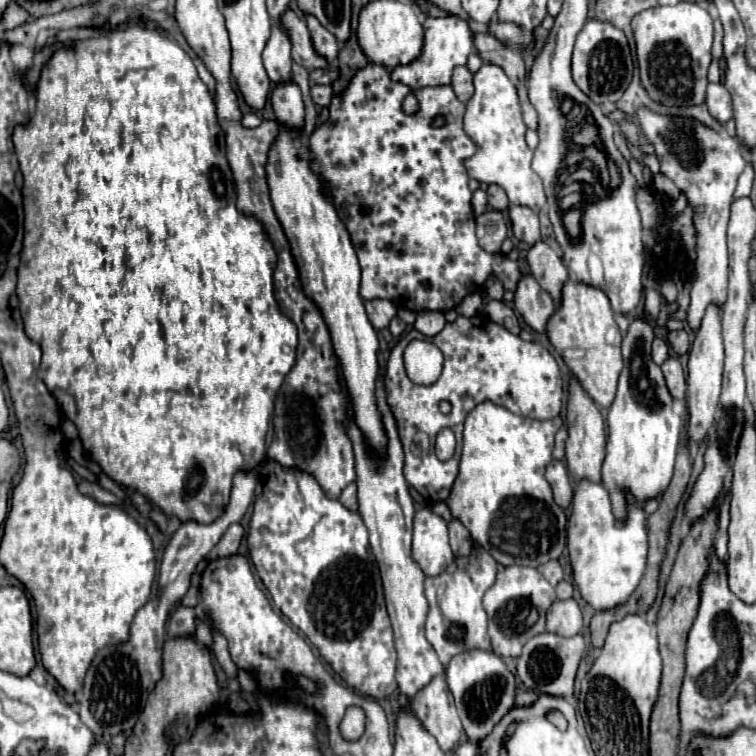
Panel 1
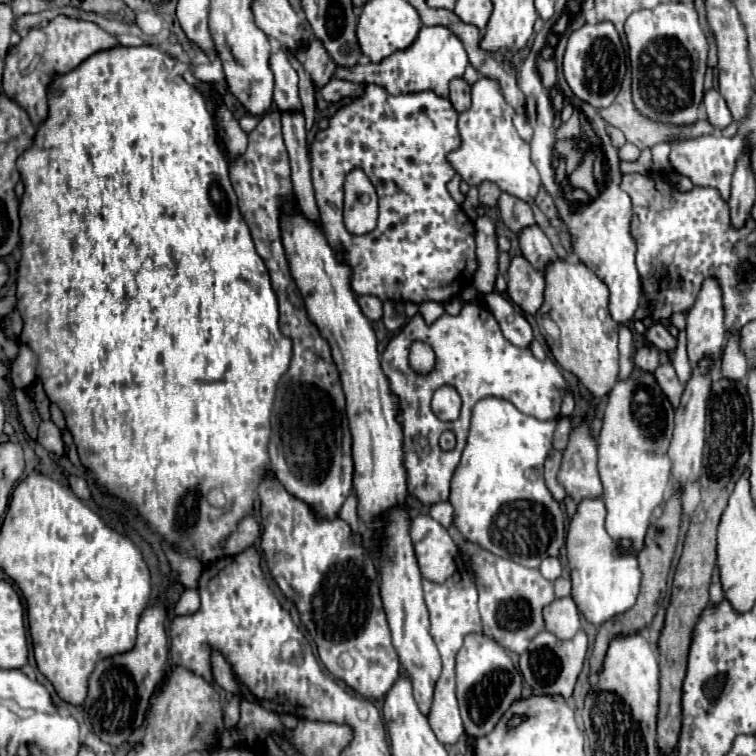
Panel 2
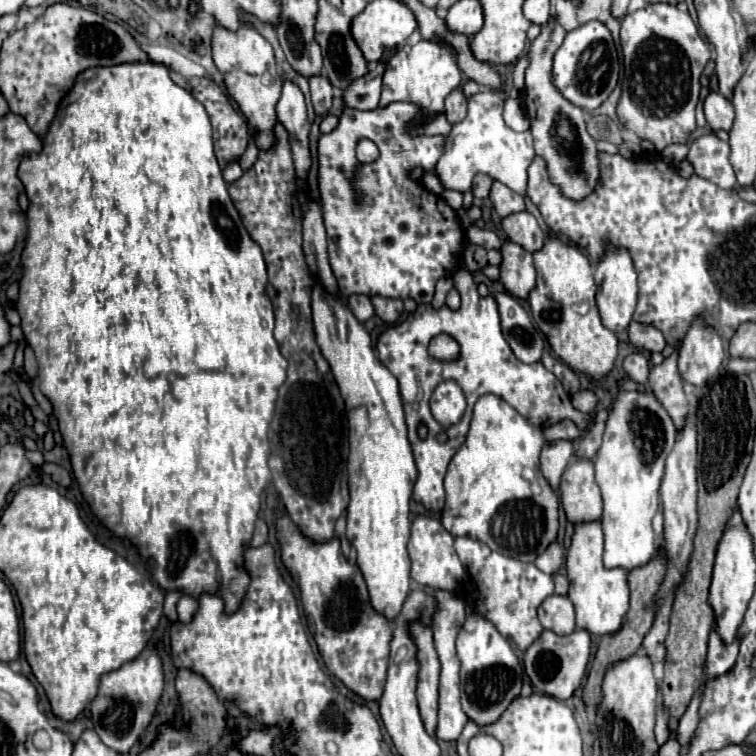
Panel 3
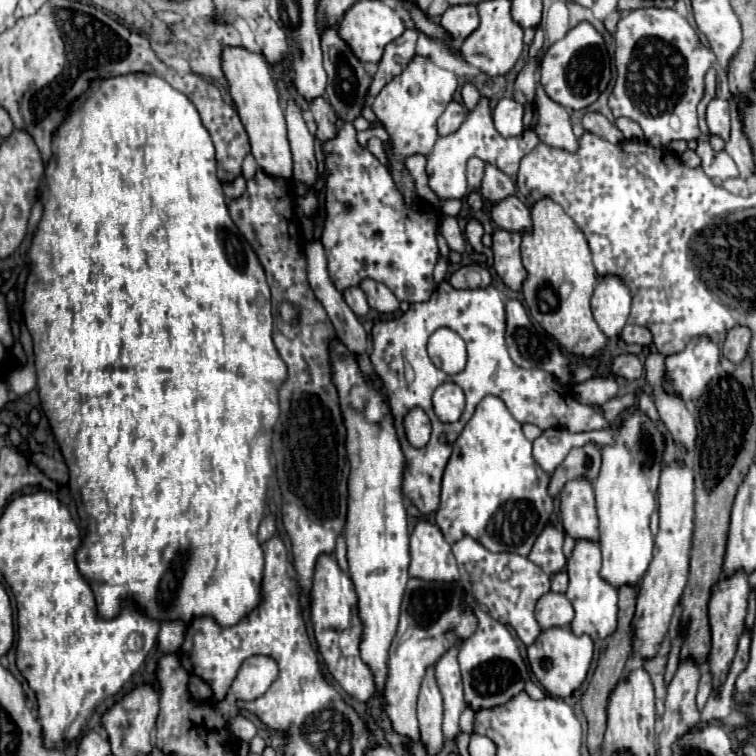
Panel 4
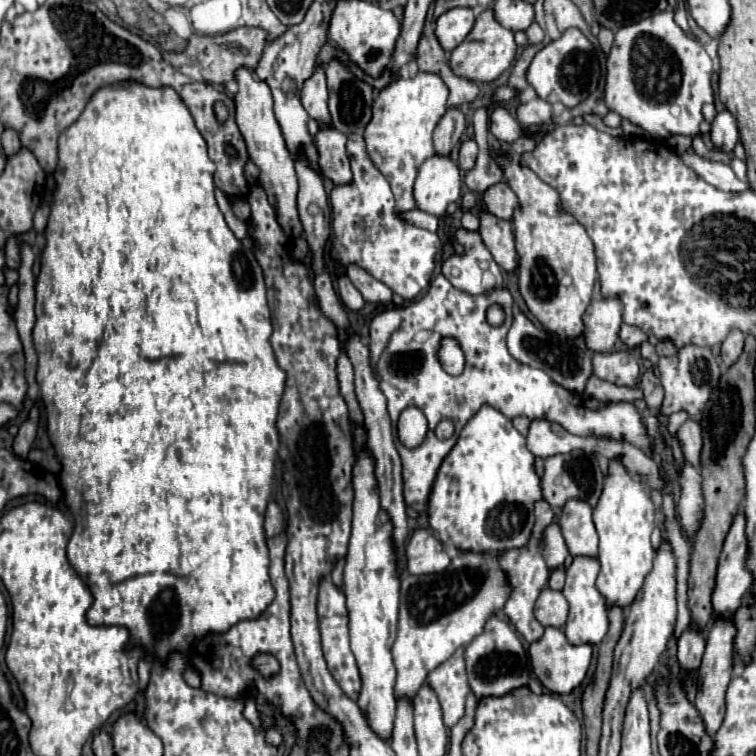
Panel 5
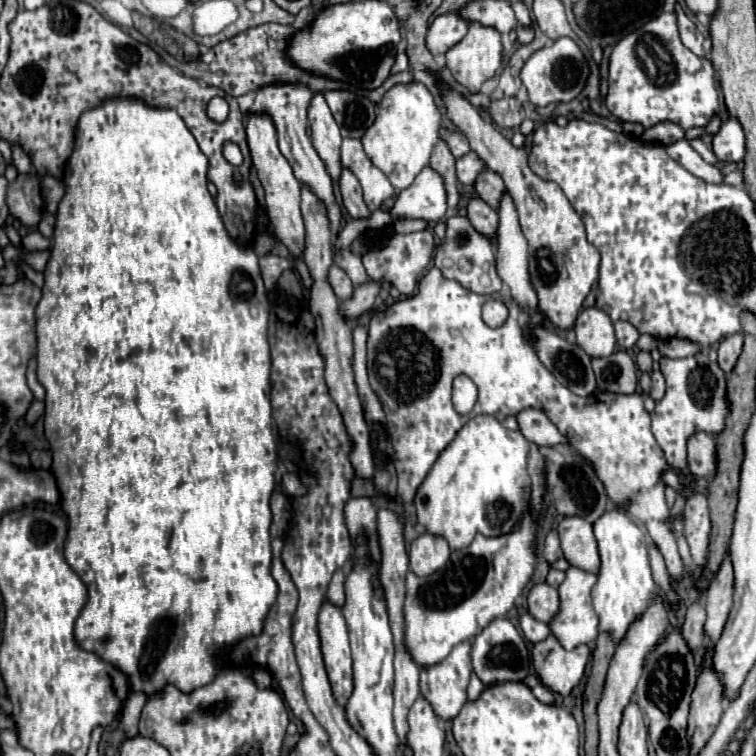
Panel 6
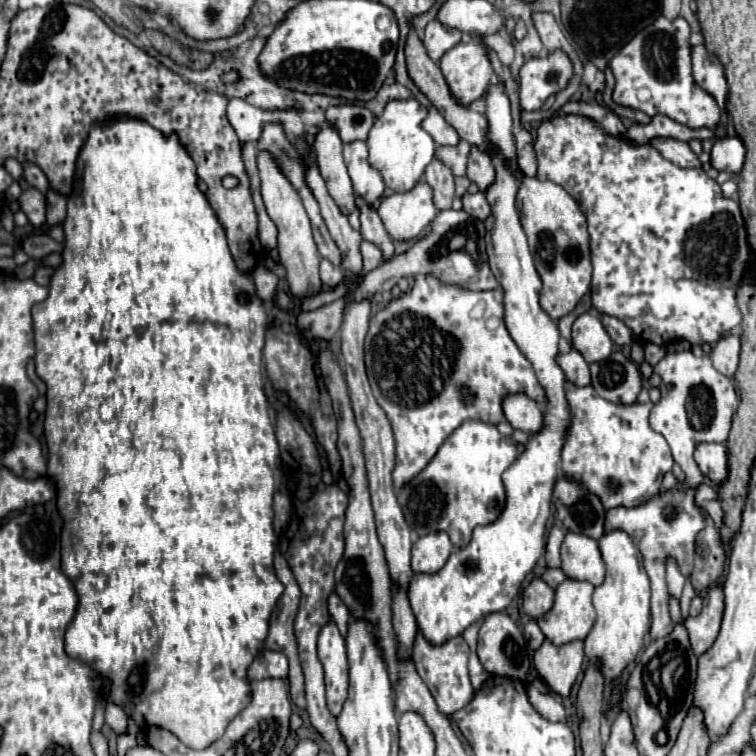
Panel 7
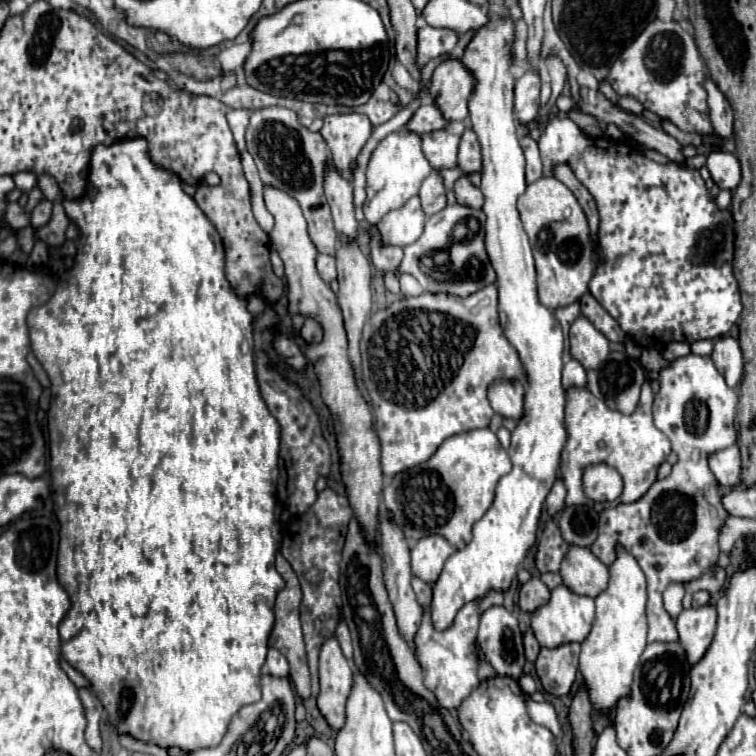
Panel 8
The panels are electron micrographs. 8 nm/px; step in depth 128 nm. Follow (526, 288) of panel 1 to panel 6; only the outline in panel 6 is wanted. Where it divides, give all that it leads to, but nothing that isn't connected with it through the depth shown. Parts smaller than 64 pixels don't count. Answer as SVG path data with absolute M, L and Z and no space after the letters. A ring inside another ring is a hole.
M472 198L468 202L466 210L468 210L468 218L470 218L472 226L478 232L486 234L494 242L494 230L498 226L498 214L496 214L496 210L490 204L486 204L482 198Z

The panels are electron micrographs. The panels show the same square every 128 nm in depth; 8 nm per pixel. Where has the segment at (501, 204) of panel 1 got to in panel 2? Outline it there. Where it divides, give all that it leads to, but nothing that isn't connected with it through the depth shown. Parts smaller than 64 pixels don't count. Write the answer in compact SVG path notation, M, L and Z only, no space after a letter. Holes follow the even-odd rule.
M486 180L478 186L478 200L482 206L496 206L498 196L500 196L500 188L494 182Z

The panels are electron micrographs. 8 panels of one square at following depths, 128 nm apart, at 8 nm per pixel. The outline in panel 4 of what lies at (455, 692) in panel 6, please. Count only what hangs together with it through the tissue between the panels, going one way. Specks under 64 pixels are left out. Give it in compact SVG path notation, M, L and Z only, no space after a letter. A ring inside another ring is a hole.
M450 648L434 666L436 682L444 698L444 736L448 740L454 740L458 734L458 718L462 710L466 708L464 702L464 690L462 690L462 678L458 668L458 648Z

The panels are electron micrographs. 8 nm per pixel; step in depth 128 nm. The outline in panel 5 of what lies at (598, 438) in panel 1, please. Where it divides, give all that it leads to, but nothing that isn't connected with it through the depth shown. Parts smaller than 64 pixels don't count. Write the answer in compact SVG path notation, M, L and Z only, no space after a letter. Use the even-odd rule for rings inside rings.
M570 500L562 508L562 516L558 520L562 528L562 536L570 554L576 556L590 556L596 558L598 554L598 534L592 522L592 510L586 502Z

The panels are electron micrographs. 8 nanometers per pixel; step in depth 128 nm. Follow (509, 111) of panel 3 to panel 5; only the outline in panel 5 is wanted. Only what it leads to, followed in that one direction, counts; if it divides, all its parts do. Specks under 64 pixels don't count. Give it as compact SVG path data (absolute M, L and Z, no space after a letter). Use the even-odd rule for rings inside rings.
M502 106L492 110L490 116L490 132L500 140L500 142L514 142L516 138L522 136L522 128L520 124L510 116L510 112Z

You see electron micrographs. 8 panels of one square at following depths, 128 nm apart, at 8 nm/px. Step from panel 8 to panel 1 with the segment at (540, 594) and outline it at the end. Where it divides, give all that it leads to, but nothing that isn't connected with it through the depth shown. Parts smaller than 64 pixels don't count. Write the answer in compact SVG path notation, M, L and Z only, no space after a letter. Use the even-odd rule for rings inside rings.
M574 598L570 600L556 600L546 616L548 624L546 630L558 636L574 636L582 630L582 612Z

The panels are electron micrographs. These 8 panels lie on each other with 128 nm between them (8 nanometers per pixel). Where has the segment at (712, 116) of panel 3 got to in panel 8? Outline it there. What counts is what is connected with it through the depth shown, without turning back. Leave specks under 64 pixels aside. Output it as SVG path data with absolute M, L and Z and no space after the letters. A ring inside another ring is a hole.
M712 152L708 156L708 170L720 190L734 192L740 184L740 162L730 152Z

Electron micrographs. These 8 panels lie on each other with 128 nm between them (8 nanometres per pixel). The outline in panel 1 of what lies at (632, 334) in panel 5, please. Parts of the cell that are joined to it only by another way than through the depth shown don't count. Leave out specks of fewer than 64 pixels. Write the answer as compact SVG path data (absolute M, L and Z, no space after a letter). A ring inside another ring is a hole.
M674 330L674 332L668 332L666 340L668 340L670 348L672 348L678 356L682 356L682 354L688 352L688 334L686 334L686 330Z

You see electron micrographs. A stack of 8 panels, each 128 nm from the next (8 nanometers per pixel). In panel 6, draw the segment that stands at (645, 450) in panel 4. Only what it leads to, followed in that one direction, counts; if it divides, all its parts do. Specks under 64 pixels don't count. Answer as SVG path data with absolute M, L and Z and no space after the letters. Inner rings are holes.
M624 510L606 512L598 522L594 522L594 534L600 550L600 574L598 582L592 590L592 604L600 618L598 630L608 632L614 644L620 644L630 628L630 624L642 616L650 604L652 594L656 592L656 584L650 572L646 532L638 524L634 524Z

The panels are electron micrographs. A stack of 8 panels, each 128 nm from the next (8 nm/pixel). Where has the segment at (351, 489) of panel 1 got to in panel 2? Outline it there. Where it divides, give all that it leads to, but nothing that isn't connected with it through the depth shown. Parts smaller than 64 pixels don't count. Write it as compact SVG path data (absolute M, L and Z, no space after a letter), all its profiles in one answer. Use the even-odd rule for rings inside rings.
M354 494L344 502L344 506L340 508L340 514L338 514L338 516L340 516L344 522L350 524L352 534L358 534L358 532L362 530L362 524L360 524L358 514L356 514L356 498L354 498Z

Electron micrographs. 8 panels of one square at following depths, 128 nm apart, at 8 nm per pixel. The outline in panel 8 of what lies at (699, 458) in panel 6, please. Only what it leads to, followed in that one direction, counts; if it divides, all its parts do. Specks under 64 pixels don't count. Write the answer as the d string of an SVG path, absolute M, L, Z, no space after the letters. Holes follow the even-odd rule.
M730 446L724 448L716 454L710 456L710 470L714 472L716 480L724 486L724 488L734 488L740 484L740 470L742 470L742 462L740 462L740 450L738 446Z

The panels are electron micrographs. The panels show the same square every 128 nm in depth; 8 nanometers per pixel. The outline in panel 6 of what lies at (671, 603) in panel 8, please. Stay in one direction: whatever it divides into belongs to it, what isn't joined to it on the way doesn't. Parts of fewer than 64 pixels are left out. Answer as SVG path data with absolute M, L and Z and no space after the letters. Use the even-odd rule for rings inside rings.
M430 268L420 278L414 296L394 302L382 318L371 318L368 376L372 390L386 412L390 442L396 454L398 496L404 502L412 502L438 454L470 418L488 414L502 422L506 416L514 416L518 410L534 406L544 410L566 436L568 444L592 462L612 504L628 510L626 514L648 530L664 556L670 578L674 582L682 580L682 560L668 522L670 510L664 500L662 474L670 470L670 464L650 432L650 414L644 408L642 394L610 394L610 400L606 402L598 392L590 396L576 396L570 392L542 366L522 334L522 312L514 300L504 300L500 294L476 294L460 282L444 278L438 268ZM488 298L502 300L508 308L508 318L500 328L490 328L482 320L482 306ZM458 374L470 376L480 392L474 410L466 416L460 416L454 410L450 398L450 386Z

